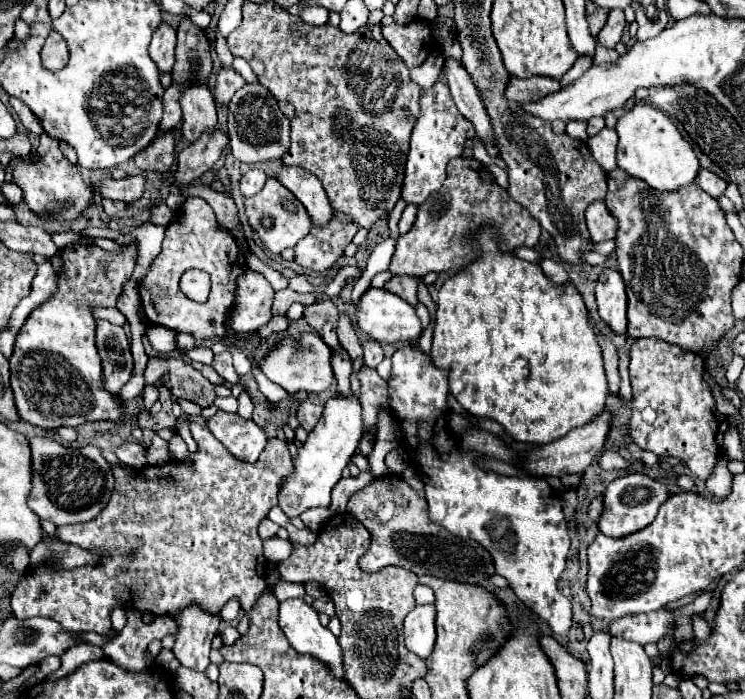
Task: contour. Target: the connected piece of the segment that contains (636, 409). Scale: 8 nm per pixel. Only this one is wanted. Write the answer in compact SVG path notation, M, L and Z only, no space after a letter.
M643 337L631 345L629 377L633 385L631 403L631 439L645 451L663 457L683 459L685 465L699 477L707 479L717 463L719 447L727 431L727 421L717 413L709 387L701 381L703 359L677 345L657 337Z

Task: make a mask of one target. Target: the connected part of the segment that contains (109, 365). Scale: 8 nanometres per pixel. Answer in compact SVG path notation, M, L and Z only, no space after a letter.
M97 321L97 349L103 365L103 387L111 395L117 395L133 371L129 339L123 327L111 325L109 321Z

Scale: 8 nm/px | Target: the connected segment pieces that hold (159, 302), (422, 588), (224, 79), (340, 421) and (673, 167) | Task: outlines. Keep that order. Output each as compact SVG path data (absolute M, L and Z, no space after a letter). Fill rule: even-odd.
M187 197L167 225L163 249L153 259L149 273L139 281L141 311L149 325L161 325L175 333L189 333L195 339L225 337L227 321L235 307L237 277L247 269L245 255L235 237L219 227L211 205L199 197ZM189 269L201 269L211 275L211 293L205 303L189 299L180 289L180 279Z
M417 585L413 595L415 595L415 601L417 601L419 605L429 605L429 603L433 603L433 601L435 601L433 589L431 589L431 587L427 587L427 585Z
M221 67L219 73L217 73L217 85L213 89L215 102L221 105L221 107L224 105L228 106L235 91L239 87L243 87L243 85L245 85L245 81L243 81L243 77L235 69Z
M333 397L327 401L323 417L309 431L307 439L293 459L293 471L281 481L279 507L293 519L311 507L327 507L331 503L331 491L341 479L341 471L349 465L361 441L361 405L357 397Z
M637 101L631 111L617 119L615 131L619 135L617 145L617 167L627 175L649 183L659 191L673 191L681 185L695 181L699 171L699 159L693 147L681 137L671 119L645 101Z

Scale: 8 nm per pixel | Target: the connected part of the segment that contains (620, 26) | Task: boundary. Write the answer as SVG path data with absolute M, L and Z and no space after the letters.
M611 9L611 11L609 11L609 19L607 19L605 27L601 29L601 33L597 35L597 39L599 39L605 47L613 49L613 47L621 41L621 33L623 33L625 27L627 27L627 21L625 21L623 11L621 11L621 9Z

